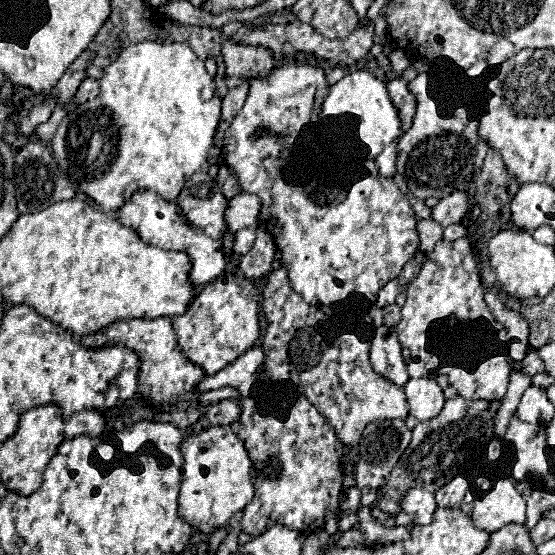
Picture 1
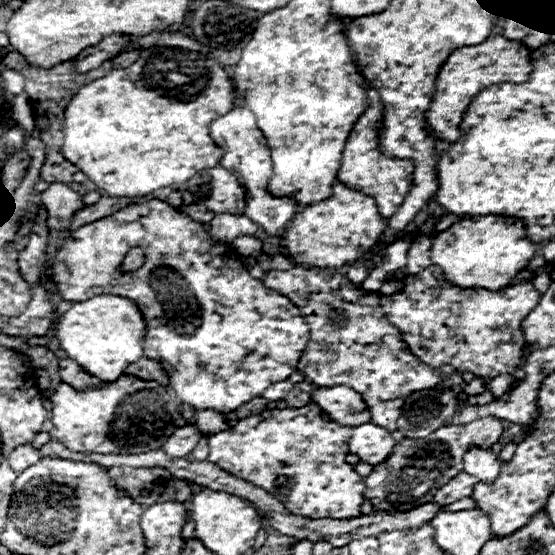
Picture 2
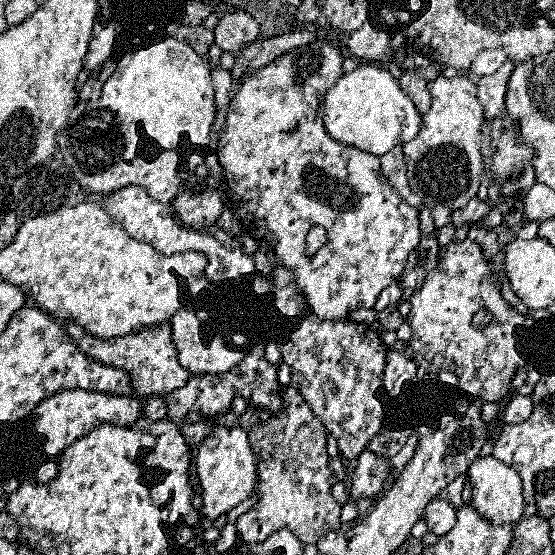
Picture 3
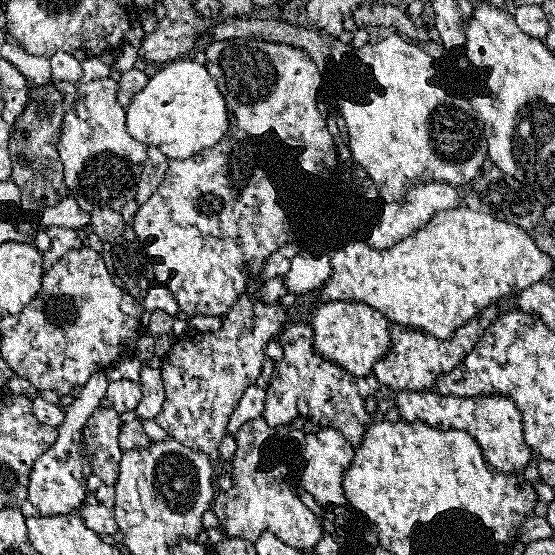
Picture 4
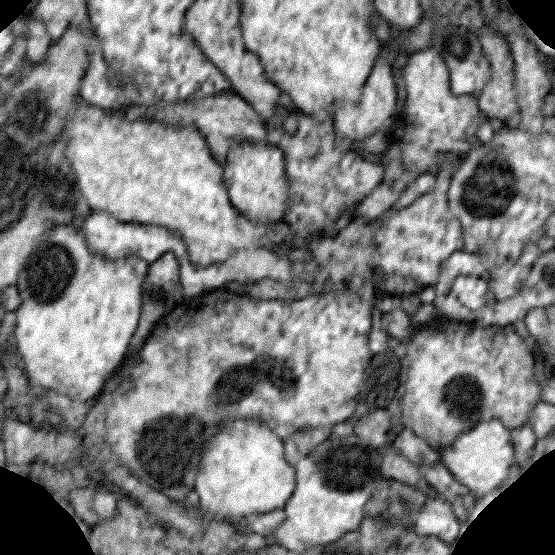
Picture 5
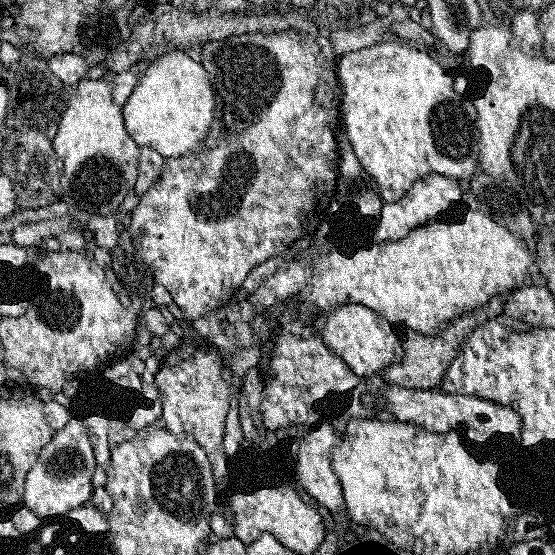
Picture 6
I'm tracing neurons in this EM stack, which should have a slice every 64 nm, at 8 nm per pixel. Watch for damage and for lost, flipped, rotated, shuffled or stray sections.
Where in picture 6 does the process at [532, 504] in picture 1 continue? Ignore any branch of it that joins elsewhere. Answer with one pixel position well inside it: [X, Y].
[7, 434]

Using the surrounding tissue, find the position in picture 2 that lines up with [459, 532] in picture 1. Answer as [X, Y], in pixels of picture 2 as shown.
[498, 500]

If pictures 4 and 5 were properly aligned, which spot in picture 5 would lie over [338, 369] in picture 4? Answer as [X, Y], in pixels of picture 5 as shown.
[292, 169]

